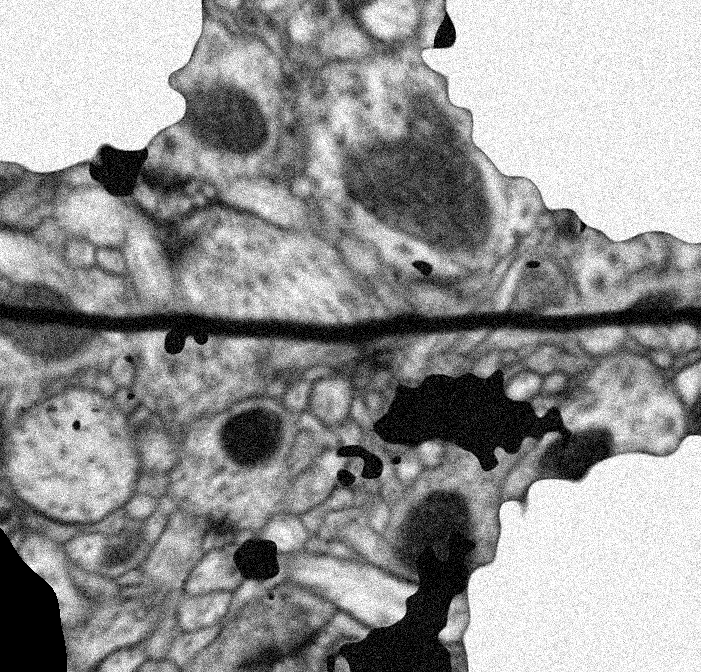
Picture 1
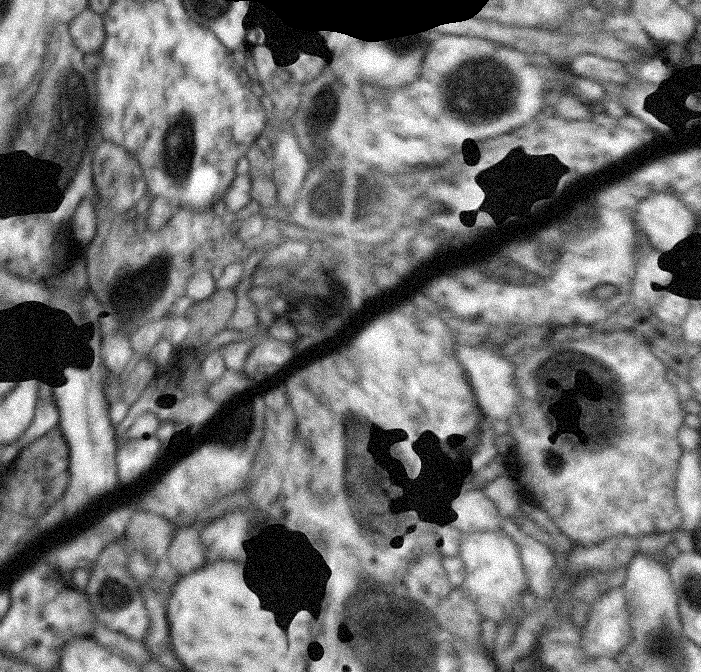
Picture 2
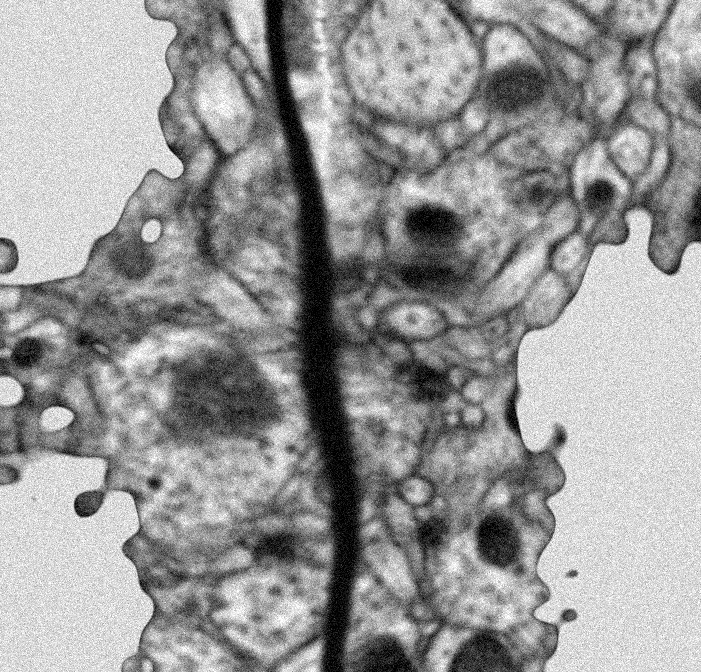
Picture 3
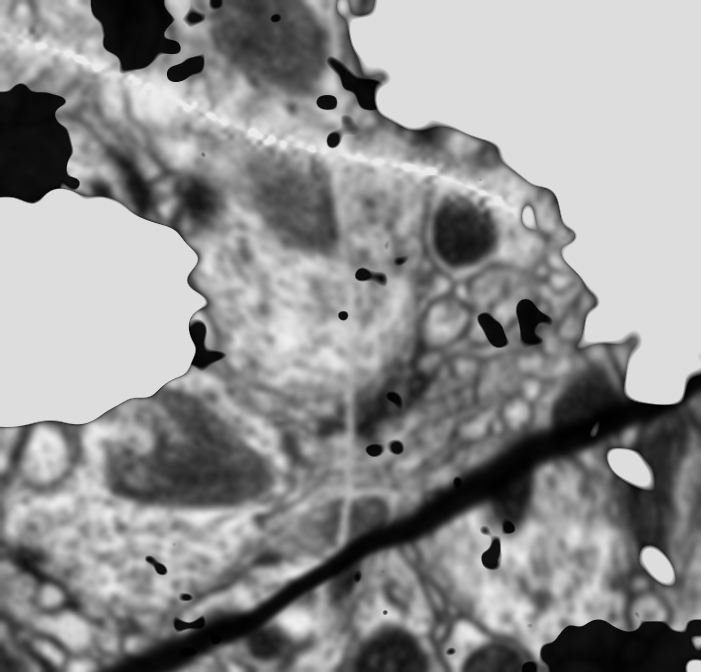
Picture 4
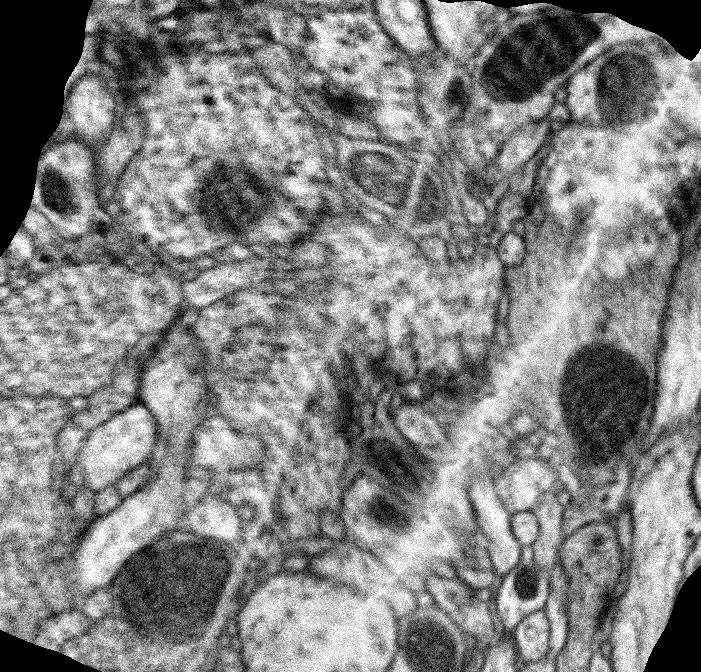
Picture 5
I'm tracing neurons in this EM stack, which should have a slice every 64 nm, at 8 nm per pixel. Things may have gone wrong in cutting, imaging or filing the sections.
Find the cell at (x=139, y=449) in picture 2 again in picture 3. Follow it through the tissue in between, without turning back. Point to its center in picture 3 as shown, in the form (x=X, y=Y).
(x=567, y=254)

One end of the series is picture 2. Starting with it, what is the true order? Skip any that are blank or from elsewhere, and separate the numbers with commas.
2, 4, 1, 3, 5

